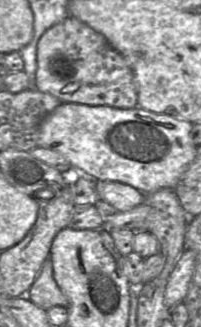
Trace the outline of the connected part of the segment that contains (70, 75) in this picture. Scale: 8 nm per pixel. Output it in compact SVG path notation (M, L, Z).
M74 17L49 28L40 38L35 87L57 97L61 103L120 109L138 105L134 75L128 62L102 34Z

